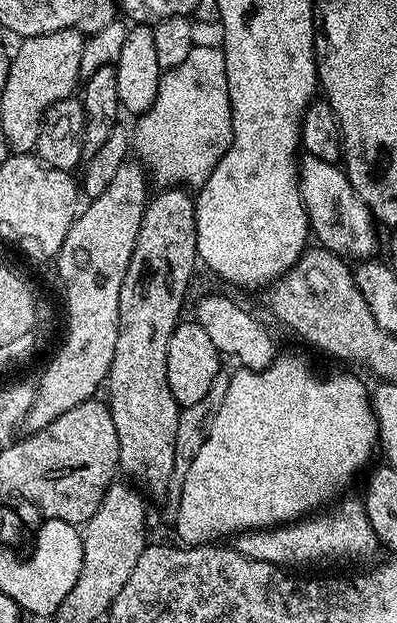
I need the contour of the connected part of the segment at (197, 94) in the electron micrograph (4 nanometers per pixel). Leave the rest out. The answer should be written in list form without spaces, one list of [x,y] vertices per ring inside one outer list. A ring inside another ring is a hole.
[[[194,44],[191,52],[187,52],[187,60],[183,60],[183,64],[162,73],[154,103],[136,122],[137,127],[134,125],[131,130],[131,146],[141,165],[145,167],[148,177],[161,188],[201,187],[233,142],[233,105],[227,88],[224,49],[220,45]]]

